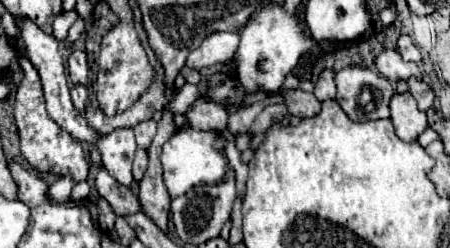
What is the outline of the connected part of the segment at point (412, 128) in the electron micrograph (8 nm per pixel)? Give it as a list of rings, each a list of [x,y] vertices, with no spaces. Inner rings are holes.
[[[409,92],[395,94],[389,106],[391,106],[391,120],[395,126],[395,134],[403,142],[417,140],[417,136],[427,128],[427,116],[417,108],[415,98]]]

